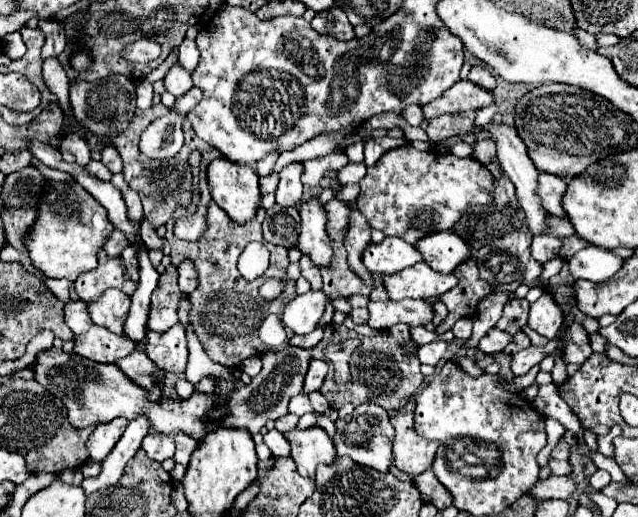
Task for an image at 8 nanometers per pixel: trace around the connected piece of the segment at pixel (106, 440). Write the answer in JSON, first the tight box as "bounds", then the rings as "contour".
{"bounds":[85,417,129,463],"contour":[[[123,417],[103,423],[103,425],[97,425],[85,443],[85,447],[89,451],[89,461],[101,463],[111,453],[113,445],[121,439],[121,433],[127,429],[127,425],[129,425],[129,421]]]}

